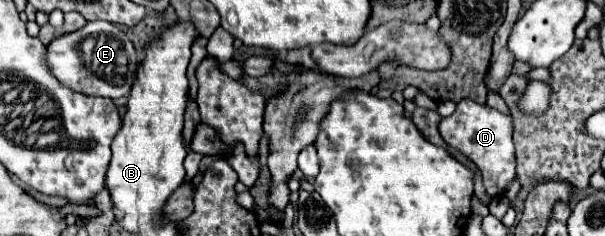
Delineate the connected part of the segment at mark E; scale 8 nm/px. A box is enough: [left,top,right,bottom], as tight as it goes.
[46,21,140,99]

